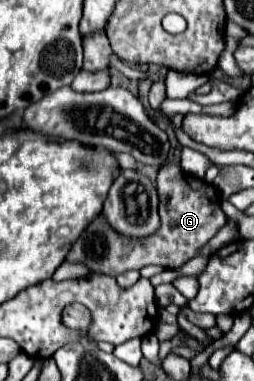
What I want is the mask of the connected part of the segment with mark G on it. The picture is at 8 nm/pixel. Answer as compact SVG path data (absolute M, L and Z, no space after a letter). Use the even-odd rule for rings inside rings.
M180 161L164 163L164 167L160 167L156 187L160 199L160 229L156 233L148 237L124 237L108 225L104 215L98 215L68 251L68 263L82 263L88 267L88 271L104 273L110 277L118 277L120 273L132 269L140 271L146 265L178 269L196 257L200 247L226 225L228 217L222 217L218 189L204 179L184 173L184 169L180 169Z

